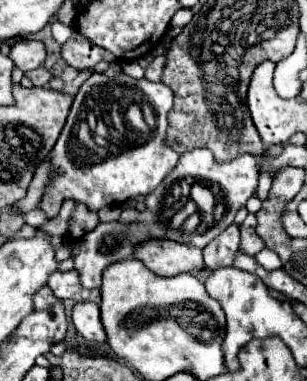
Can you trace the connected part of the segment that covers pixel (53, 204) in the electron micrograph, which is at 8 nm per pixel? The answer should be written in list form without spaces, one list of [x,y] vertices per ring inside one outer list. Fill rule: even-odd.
[[[124,73],[120,77],[92,75],[78,89],[68,121],[50,151],[50,171],[48,183],[44,187],[42,201],[38,207],[44,211],[48,219],[56,217],[62,201],[78,199],[86,203],[90,209],[98,211],[106,205],[120,205],[136,195],[148,195],[162,183],[166,173],[176,167],[178,153],[164,145],[166,137],[166,115],[172,109],[174,93],[164,83],[152,83],[148,79],[132,79]],[[130,105],[140,105],[142,109],[152,109],[154,127],[152,133],[140,133],[130,127],[126,133],[116,133],[116,129],[108,127],[112,123],[110,111],[118,109],[126,113]],[[90,147],[90,149],[84,149]]]

